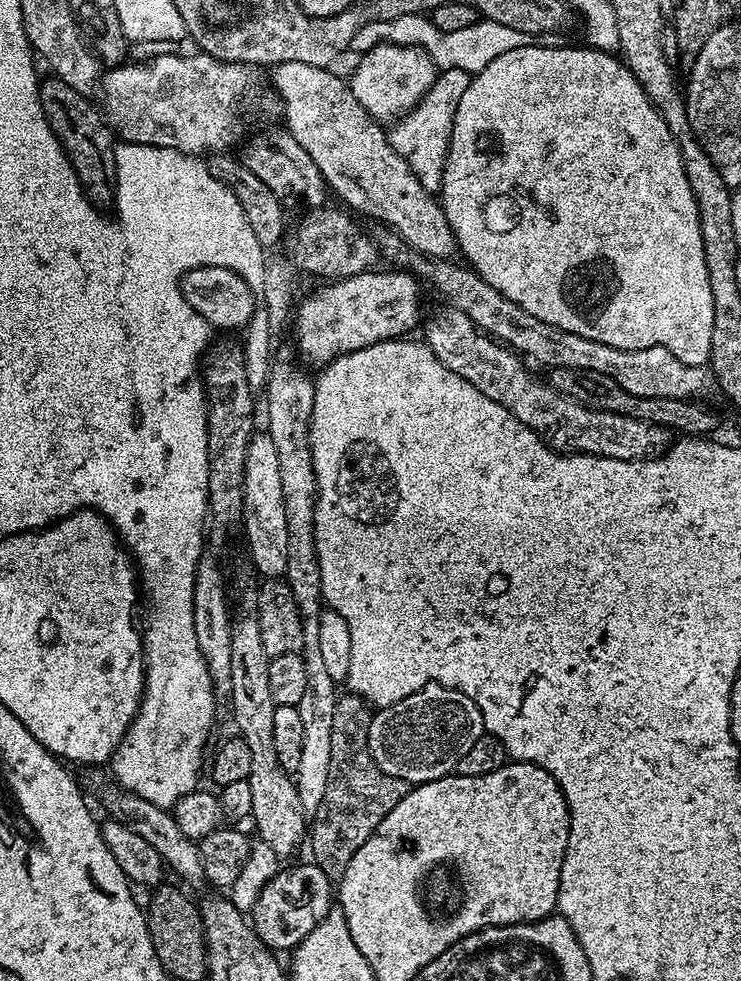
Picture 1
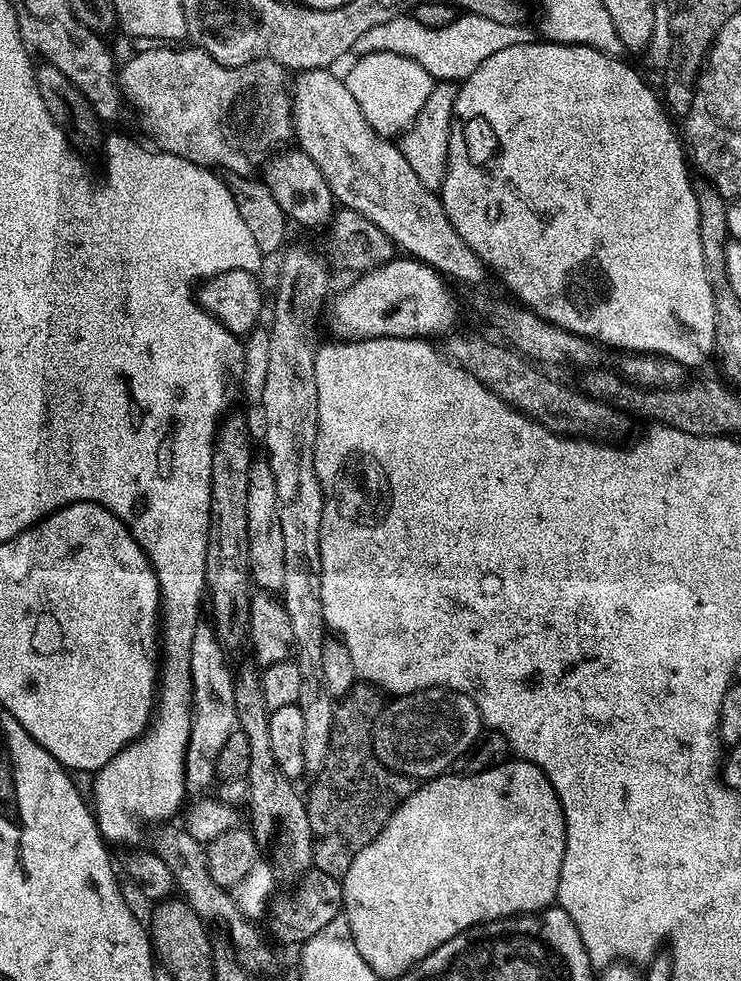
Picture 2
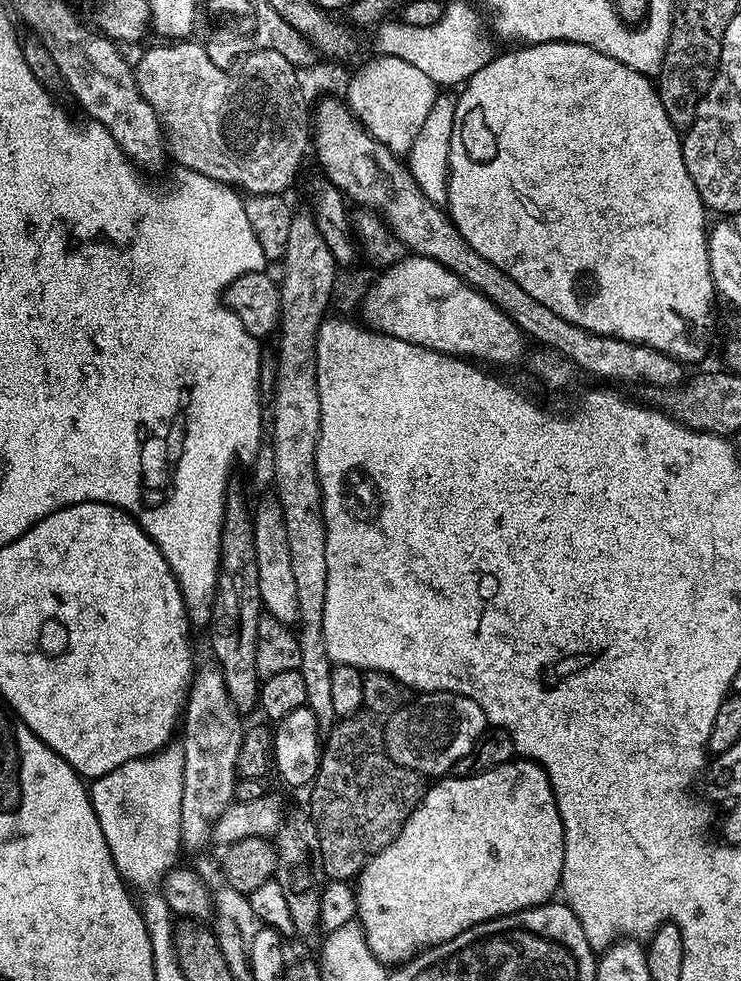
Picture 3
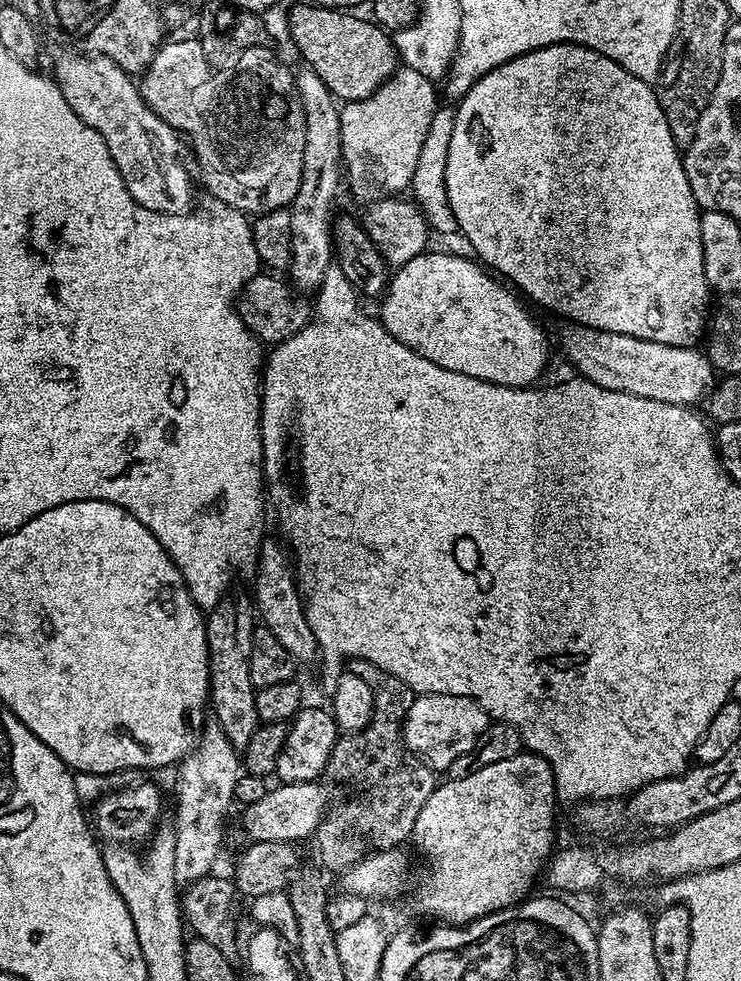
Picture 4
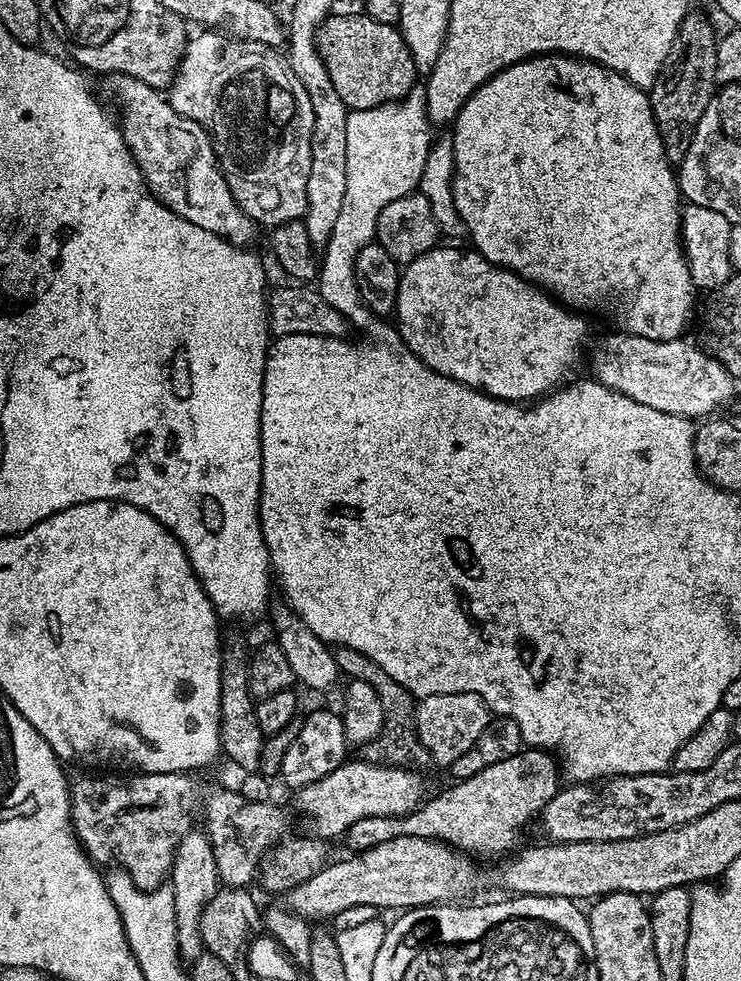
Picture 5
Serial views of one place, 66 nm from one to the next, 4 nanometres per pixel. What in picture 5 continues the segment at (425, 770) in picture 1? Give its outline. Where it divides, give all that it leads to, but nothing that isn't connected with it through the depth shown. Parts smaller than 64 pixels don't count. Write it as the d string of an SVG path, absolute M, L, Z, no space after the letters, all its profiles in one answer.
M469 692L425 696L416 705L416 733L436 766L451 766L454 758L466 754L466 750L478 742L478 734L486 730L489 719L490 709L484 699Z

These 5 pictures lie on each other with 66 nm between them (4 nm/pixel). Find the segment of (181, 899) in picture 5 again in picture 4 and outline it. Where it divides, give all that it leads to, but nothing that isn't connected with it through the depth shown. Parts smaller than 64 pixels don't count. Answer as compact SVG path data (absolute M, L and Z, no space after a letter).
M216 722L205 723L198 743L184 757L180 768L180 802L176 808L174 878L177 885L187 886L209 875L224 844L224 819L228 807L237 799L242 775L242 756L226 738Z

